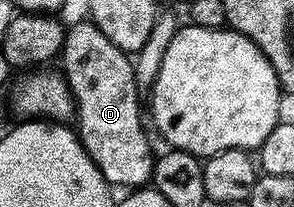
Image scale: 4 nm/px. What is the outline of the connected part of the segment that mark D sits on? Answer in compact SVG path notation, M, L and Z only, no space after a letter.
M84 20L84 22L75 22L72 26L66 27L63 36L63 49L61 51L61 65L62 73L65 75L67 82L71 85L71 92L75 96L77 103L77 133L79 135L79 141L82 142L83 147L87 149L87 155L93 159L97 164L99 171L105 176L105 180L112 187L118 188L118 186L131 186L127 188L143 188L152 181L152 167L153 167L153 155L151 156L151 146L147 143L147 134L143 131L143 122L139 119L139 95L140 91L135 84L135 68L132 59L129 57L128 51L117 48L117 44L113 44L113 40L109 40L109 36L105 36L105 32L101 32L101 28L97 28L94 22L90 20Z

